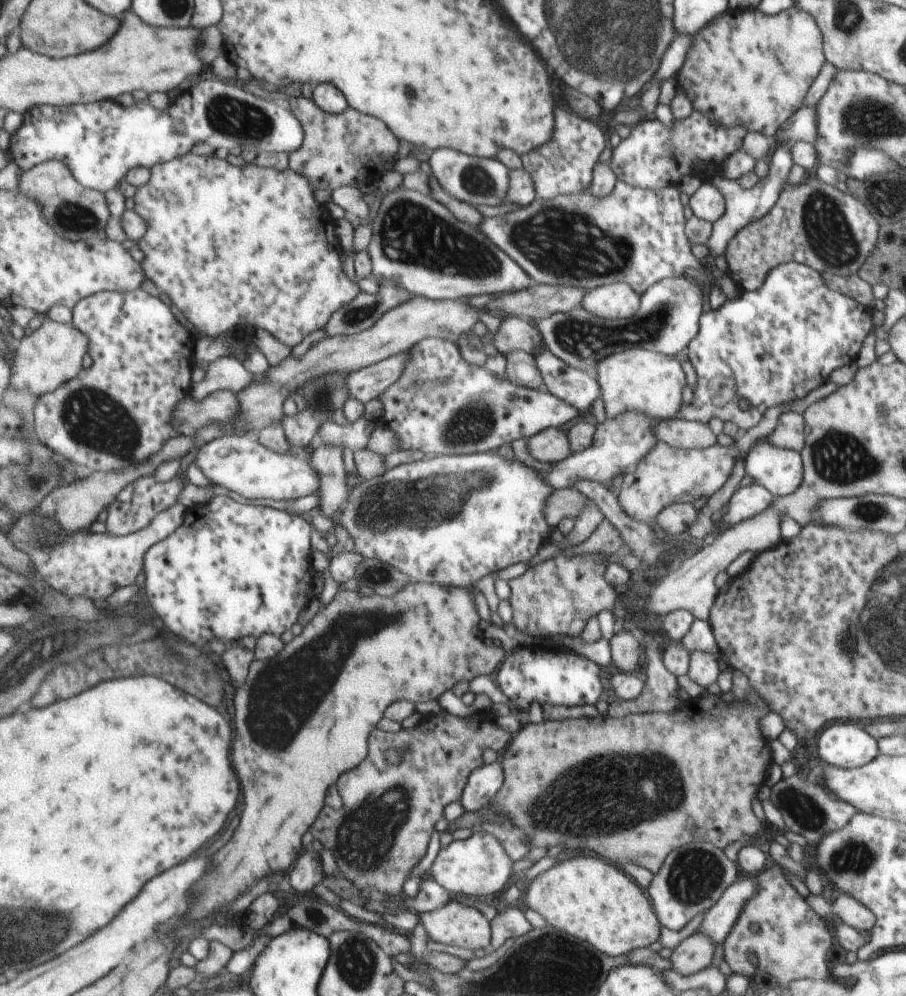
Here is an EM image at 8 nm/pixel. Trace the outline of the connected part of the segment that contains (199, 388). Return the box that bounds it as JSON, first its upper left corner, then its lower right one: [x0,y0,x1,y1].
[191,356,269,400]

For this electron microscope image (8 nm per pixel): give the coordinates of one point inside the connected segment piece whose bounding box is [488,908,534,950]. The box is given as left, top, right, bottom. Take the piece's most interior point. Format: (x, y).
(510, 923)

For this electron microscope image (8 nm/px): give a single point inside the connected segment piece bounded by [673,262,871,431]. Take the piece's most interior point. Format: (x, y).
(774, 345)

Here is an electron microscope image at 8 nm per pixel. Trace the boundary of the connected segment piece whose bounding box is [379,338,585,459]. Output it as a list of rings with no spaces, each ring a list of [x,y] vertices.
[[[433,338],[411,350],[413,356],[403,376],[380,397],[384,407],[379,425],[395,432],[402,450],[421,450],[430,459],[485,453],[505,443],[529,439],[545,428],[561,428],[585,414],[542,388],[525,388],[495,378],[484,366],[467,364],[453,342]]]

